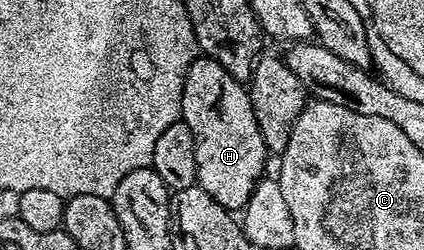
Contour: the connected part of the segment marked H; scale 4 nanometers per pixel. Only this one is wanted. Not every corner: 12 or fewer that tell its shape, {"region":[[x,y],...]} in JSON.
{"region":[[194,59],[181,119],[196,186],[230,213],[266,174],[246,84]]}

